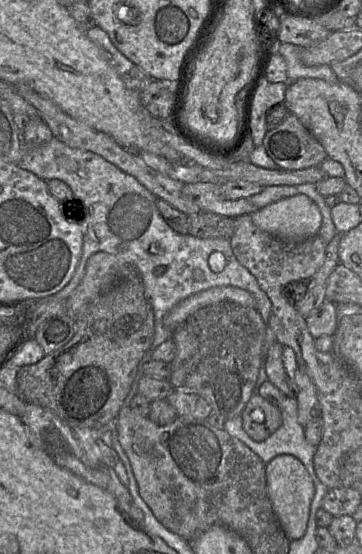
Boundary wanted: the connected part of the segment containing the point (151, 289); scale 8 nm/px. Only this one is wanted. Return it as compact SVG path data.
M21 135L20 159L17 165L45 181L58 179L65 182L72 190L72 201L75 204L70 207L70 213L75 219L78 218L82 226L82 255L75 273L64 288L51 296L66 300L84 277L88 258L99 251L115 255L133 265L143 281L145 298L154 313L155 334L150 349L139 363L138 372L123 406L129 406L137 394L139 381L144 376L143 366L151 360L153 351L173 336L173 332L164 326L164 316L180 301L212 287L235 286L253 295L256 302L255 309L267 325L254 393L268 380L266 355L270 345L275 342L268 329L271 301L260 288L255 276L237 260L230 239L224 237L202 239L175 232L160 214L157 208L157 197L136 178L123 172L100 155L71 148L54 137L46 144L29 146L23 144Z

